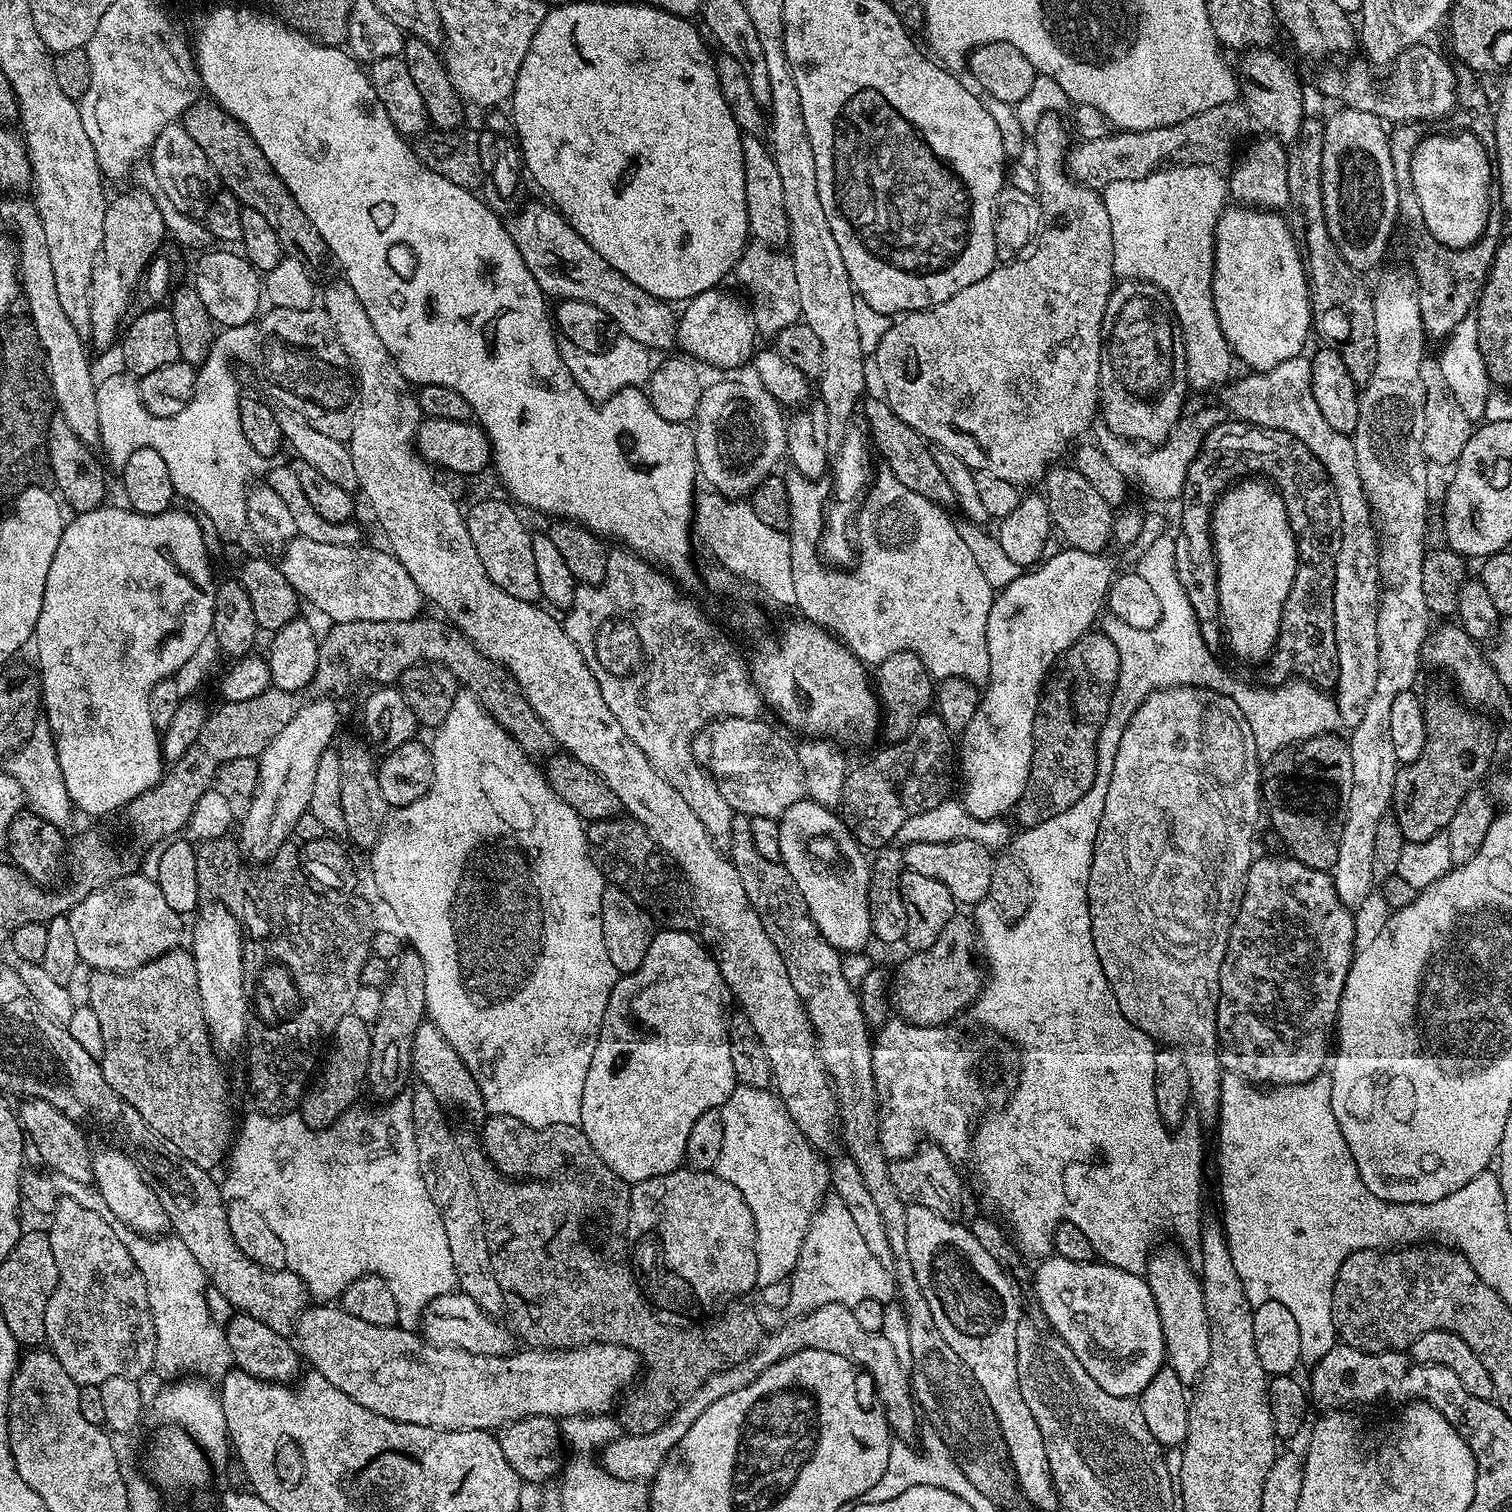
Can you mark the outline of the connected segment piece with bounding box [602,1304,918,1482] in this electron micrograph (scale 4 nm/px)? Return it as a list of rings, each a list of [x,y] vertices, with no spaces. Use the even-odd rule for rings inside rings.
[[[828,1304],[819,1306],[812,1313],[791,1322],[790,1326],[769,1331],[753,1353],[741,1364],[702,1380],[698,1390],[694,1390],[690,1396],[686,1397],[668,1417],[665,1424],[659,1426],[658,1430],[641,1436],[623,1434],[618,1439],[610,1441],[602,1449],[604,1469],[614,1478],[651,1482],[658,1474],[664,1459],[670,1454],[670,1450],[674,1450],[674,1446],[682,1442],[682,1434],[690,1430],[690,1426],[698,1418],[698,1414],[702,1414],[702,1410],[714,1406],[718,1398],[726,1398],[726,1394],[734,1394],[734,1390],[742,1390],[742,1386],[757,1380],[770,1366],[802,1350],[826,1350],[830,1354],[842,1354],[842,1358],[846,1358],[857,1368],[870,1373],[872,1381],[876,1384],[876,1397],[880,1399],[880,1405],[884,1407],[888,1427],[901,1441],[908,1442],[913,1439],[911,1436],[916,1432],[918,1405],[912,1393],[910,1372],[905,1361],[900,1360],[894,1354],[894,1346],[890,1346],[885,1336],[881,1336],[879,1332],[862,1330],[862,1326],[854,1318],[851,1307]]]

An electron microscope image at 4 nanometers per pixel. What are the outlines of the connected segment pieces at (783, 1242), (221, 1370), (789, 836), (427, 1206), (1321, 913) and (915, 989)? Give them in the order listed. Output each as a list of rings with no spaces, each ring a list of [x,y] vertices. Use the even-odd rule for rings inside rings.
[[[738,1086],[718,1111],[722,1118],[722,1154],[718,1154],[714,1171],[730,1182],[730,1186],[738,1186],[742,1198],[746,1198],[746,1206],[750,1206],[750,1214],[754,1216],[757,1285],[788,1280],[798,1262],[811,1218],[829,1195],[829,1165],[816,1157],[819,1156],[817,1149],[804,1139],[775,1091]]]
[[[112,1220],[111,1223],[114,1233],[118,1234],[122,1245],[126,1246],[134,1258],[135,1266],[138,1266],[145,1278],[149,1290],[149,1310],[153,1314],[154,1330],[157,1331],[157,1357],[164,1358],[168,1348],[173,1348],[180,1353],[170,1353],[168,1360],[176,1364],[180,1374],[223,1377],[233,1367],[232,1355],[221,1325],[216,1325],[216,1320],[208,1309],[209,1293],[206,1289],[209,1283],[204,1277],[202,1266],[198,1266],[198,1258],[186,1250],[186,1242],[182,1242],[175,1234],[161,1234],[153,1238],[143,1236],[141,1232],[135,1232],[117,1220]],[[203,1340],[208,1343],[209,1353],[204,1352]]]
[[[810,798],[794,802],[779,816],[779,861],[798,886],[820,934],[837,951],[863,951],[871,941],[869,862],[852,832],[833,810]]]
[[[408,1094],[397,1095],[393,1099],[380,1104],[381,1108],[360,1108],[361,1106],[353,1106],[336,1121],[335,1124],[328,1128],[311,1128],[310,1125],[303,1120],[298,1114],[289,1114],[286,1116],[265,1116],[263,1112],[255,1110],[249,1111],[250,1114],[244,1120],[244,1125],[239,1125],[238,1131],[234,1136],[234,1143],[230,1148],[230,1164],[232,1160],[232,1193],[231,1195],[237,1200],[246,1202],[246,1206],[252,1207],[253,1210],[258,1210],[258,1214],[262,1214],[263,1220],[270,1225],[270,1230],[274,1230],[274,1234],[278,1234],[278,1238],[282,1238],[282,1247],[286,1249],[286,1262],[288,1263],[287,1271],[298,1274],[298,1278],[302,1278],[305,1288],[308,1290],[309,1297],[318,1299],[320,1302],[332,1302],[335,1298],[343,1297],[344,1291],[353,1284],[358,1278],[363,1276],[380,1276],[386,1282],[386,1286],[390,1286],[390,1294],[394,1294],[394,1302],[398,1302],[398,1310],[400,1311],[400,1318],[398,1321],[399,1327],[407,1328],[409,1330],[417,1327],[418,1321],[421,1319],[424,1307],[430,1302],[434,1302],[434,1298],[444,1296],[446,1293],[453,1291],[457,1287],[456,1275],[454,1274],[454,1261],[450,1259],[447,1254],[440,1254],[436,1256],[436,1244],[443,1246],[446,1242],[446,1226],[442,1226],[442,1218],[438,1214],[438,1206],[434,1206],[434,1202],[430,1202],[430,1194],[426,1194],[426,1182],[422,1182],[422,1170],[418,1170],[418,1146],[414,1146],[414,1114],[412,1113],[412,1098]]]
[[[1257,855],[1253,859],[1248,871],[1248,877],[1244,883],[1244,897],[1240,903],[1234,926],[1230,930],[1230,938],[1228,939],[1222,970],[1220,971],[1220,993],[1218,994],[1218,1010],[1216,1011],[1220,1062],[1227,1071],[1238,1074],[1241,1078],[1256,1086],[1305,1084],[1325,1071],[1330,1060],[1330,1045],[1334,1040],[1342,990],[1352,965],[1352,957],[1358,951],[1356,920],[1352,917],[1355,916],[1353,909],[1347,908],[1342,902],[1342,898],[1338,898],[1338,890],[1334,890],[1331,875],[1322,870],[1314,870],[1310,866],[1292,859],[1291,855],[1283,855]]]
[[[957,914],[946,922],[946,930],[938,934],[938,942],[921,952],[912,952],[900,964],[890,980],[890,1008],[908,1024],[927,1028],[951,1025],[959,1012],[967,1013],[980,997],[986,979],[978,955],[976,922],[971,915]]]

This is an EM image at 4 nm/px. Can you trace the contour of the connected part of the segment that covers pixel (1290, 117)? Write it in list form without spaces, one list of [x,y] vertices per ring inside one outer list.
[[[1271,47],[1250,48],[1243,53],[1244,61],[1241,62],[1240,68],[1238,67],[1239,75],[1242,77],[1238,88],[1242,96],[1245,96],[1242,103],[1248,109],[1249,117],[1255,123],[1257,120],[1268,131],[1265,133],[1271,139],[1288,146],[1296,140],[1306,118],[1304,88],[1300,85],[1295,70],[1278,53],[1272,51]]]

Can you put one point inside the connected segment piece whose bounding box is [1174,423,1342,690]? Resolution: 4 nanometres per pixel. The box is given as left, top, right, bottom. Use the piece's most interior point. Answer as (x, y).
(1307, 629)

